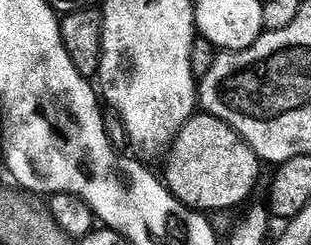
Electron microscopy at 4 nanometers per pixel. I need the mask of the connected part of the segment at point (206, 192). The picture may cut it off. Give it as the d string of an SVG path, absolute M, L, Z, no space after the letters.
M199 111L170 146L165 184L181 204L190 209L231 211L251 197L259 181L261 162L253 147L223 117Z

